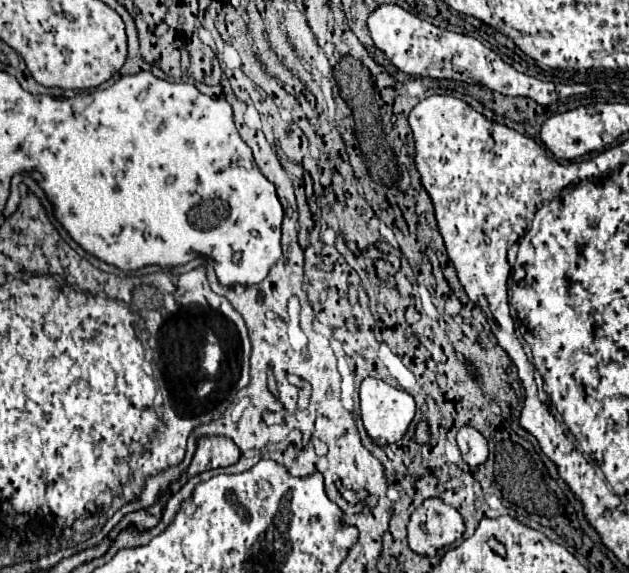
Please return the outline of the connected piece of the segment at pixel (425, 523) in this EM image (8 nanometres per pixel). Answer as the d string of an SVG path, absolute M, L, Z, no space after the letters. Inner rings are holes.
M427 498L411 514L407 536L411 550L433 556L441 546L449 546L461 538L463 530L463 518L455 508L447 506L441 498Z

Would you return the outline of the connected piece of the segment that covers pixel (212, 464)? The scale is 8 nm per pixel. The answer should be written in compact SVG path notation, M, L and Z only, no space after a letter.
M223 436L201 438L197 442L197 452L195 452L195 458L193 458L185 478L193 478L205 470L215 470L215 468L225 468L225 466L237 464L239 456L241 456L239 448L229 438L223 438Z

